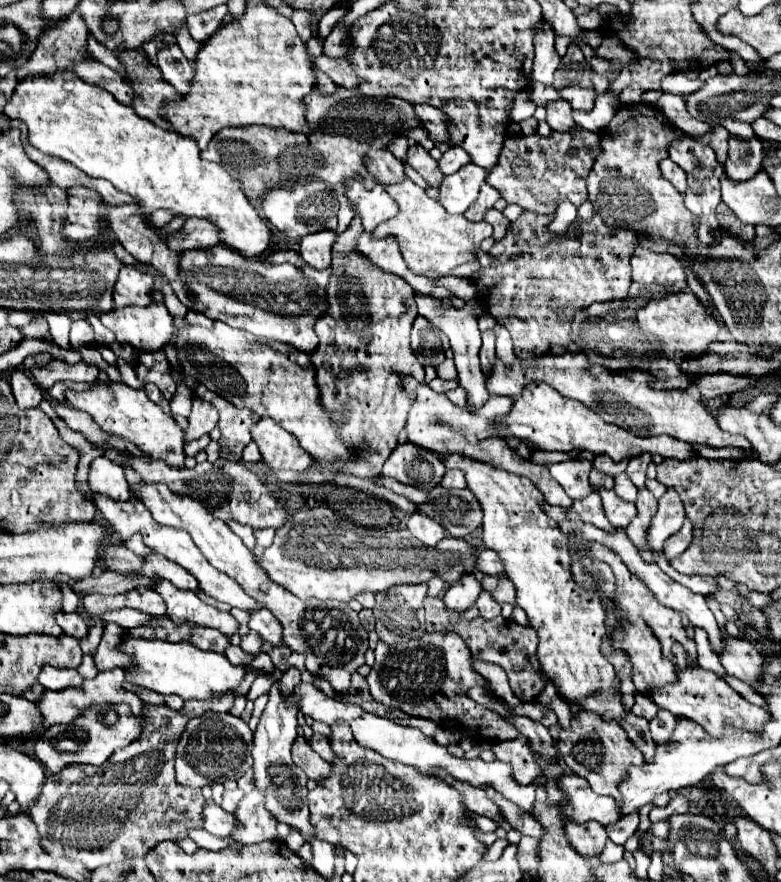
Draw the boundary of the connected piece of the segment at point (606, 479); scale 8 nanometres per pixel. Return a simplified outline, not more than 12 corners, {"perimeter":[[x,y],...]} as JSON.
{"perimeter":[[593,469],[589,479],[597,489],[613,489],[613,477]]}

